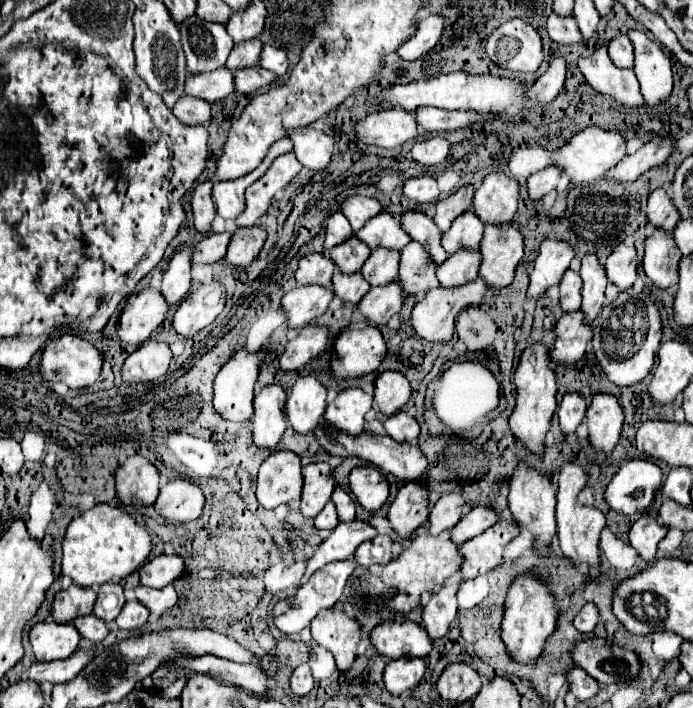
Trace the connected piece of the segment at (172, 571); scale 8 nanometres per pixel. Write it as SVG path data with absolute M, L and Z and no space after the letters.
M159 555L141 567L139 571L141 585L161 589L179 579L183 571L185 571L185 561L179 555Z

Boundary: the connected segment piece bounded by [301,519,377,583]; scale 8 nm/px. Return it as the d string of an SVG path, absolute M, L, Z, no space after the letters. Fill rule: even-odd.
M349 521L349 523L339 523L339 527L317 547L315 555L307 561L307 571L303 575L305 583L317 569L321 569L323 565L331 563L331 561L345 561L349 557L353 557L355 549L373 539L377 535L377 529L373 525L369 525L367 521Z

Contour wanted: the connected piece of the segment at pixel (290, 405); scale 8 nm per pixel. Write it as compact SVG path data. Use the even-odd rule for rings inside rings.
M315 375L297 377L287 395L285 413L297 433L311 433L325 413L327 391Z

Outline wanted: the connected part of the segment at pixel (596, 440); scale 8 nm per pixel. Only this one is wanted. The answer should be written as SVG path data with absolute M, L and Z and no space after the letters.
M609 393L593 395L593 401L587 409L591 445L603 453L611 453L619 441L623 419L625 415L615 395Z

